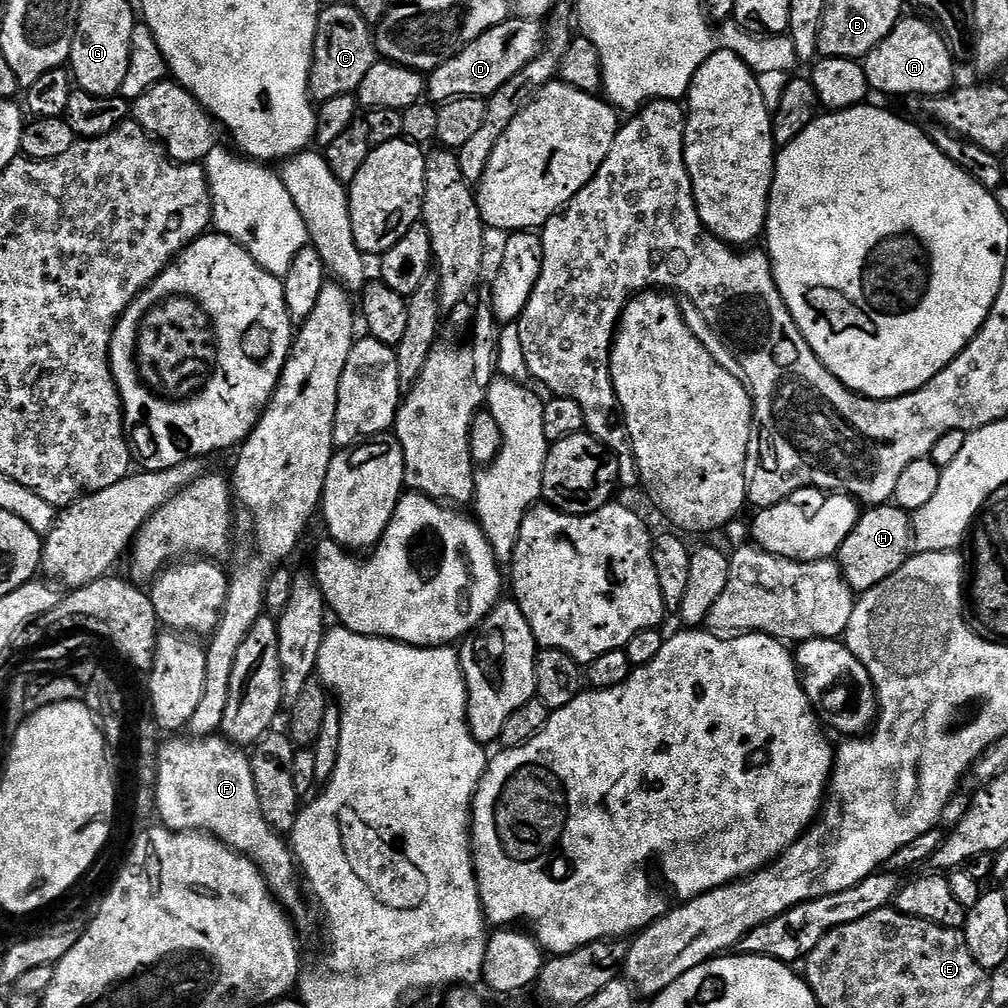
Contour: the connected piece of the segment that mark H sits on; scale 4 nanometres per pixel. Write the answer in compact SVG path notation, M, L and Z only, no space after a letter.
M889 502L861 511L854 530L850 530L846 542L842 542L834 559L853 593L863 594L886 582L886 578L902 567L913 552L912 516L896 503Z

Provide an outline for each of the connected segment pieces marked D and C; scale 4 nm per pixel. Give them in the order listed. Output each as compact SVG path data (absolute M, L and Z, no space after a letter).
M509 18L498 26L486 30L474 42L470 42L454 58L442 62L426 76L426 96L431 103L439 106L448 100L463 96L487 98L499 88L506 86L522 66L526 66L540 52L542 24L539 20Z
M351 3L332 4L329 8L327 5L320 13L312 55L308 91L313 101L323 102L330 98L353 95L377 59L373 25L368 24Z

